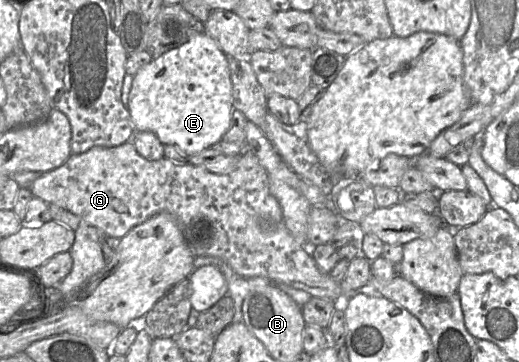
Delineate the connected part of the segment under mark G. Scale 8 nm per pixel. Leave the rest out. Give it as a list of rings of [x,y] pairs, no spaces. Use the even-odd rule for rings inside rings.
[[[130,141],[116,147],[94,146],[87,152],[71,154],[63,165],[34,180],[29,189],[35,197],[75,213],[110,238],[122,239],[137,225],[165,212],[175,218],[195,257],[216,257],[241,277],[261,277],[272,283],[284,283],[316,297],[335,301],[344,293],[341,283],[317,266],[311,248],[299,244],[286,228],[281,206],[270,193],[269,174],[251,151],[242,154],[233,172],[215,174],[190,162],[179,163],[167,158],[147,160]]]

